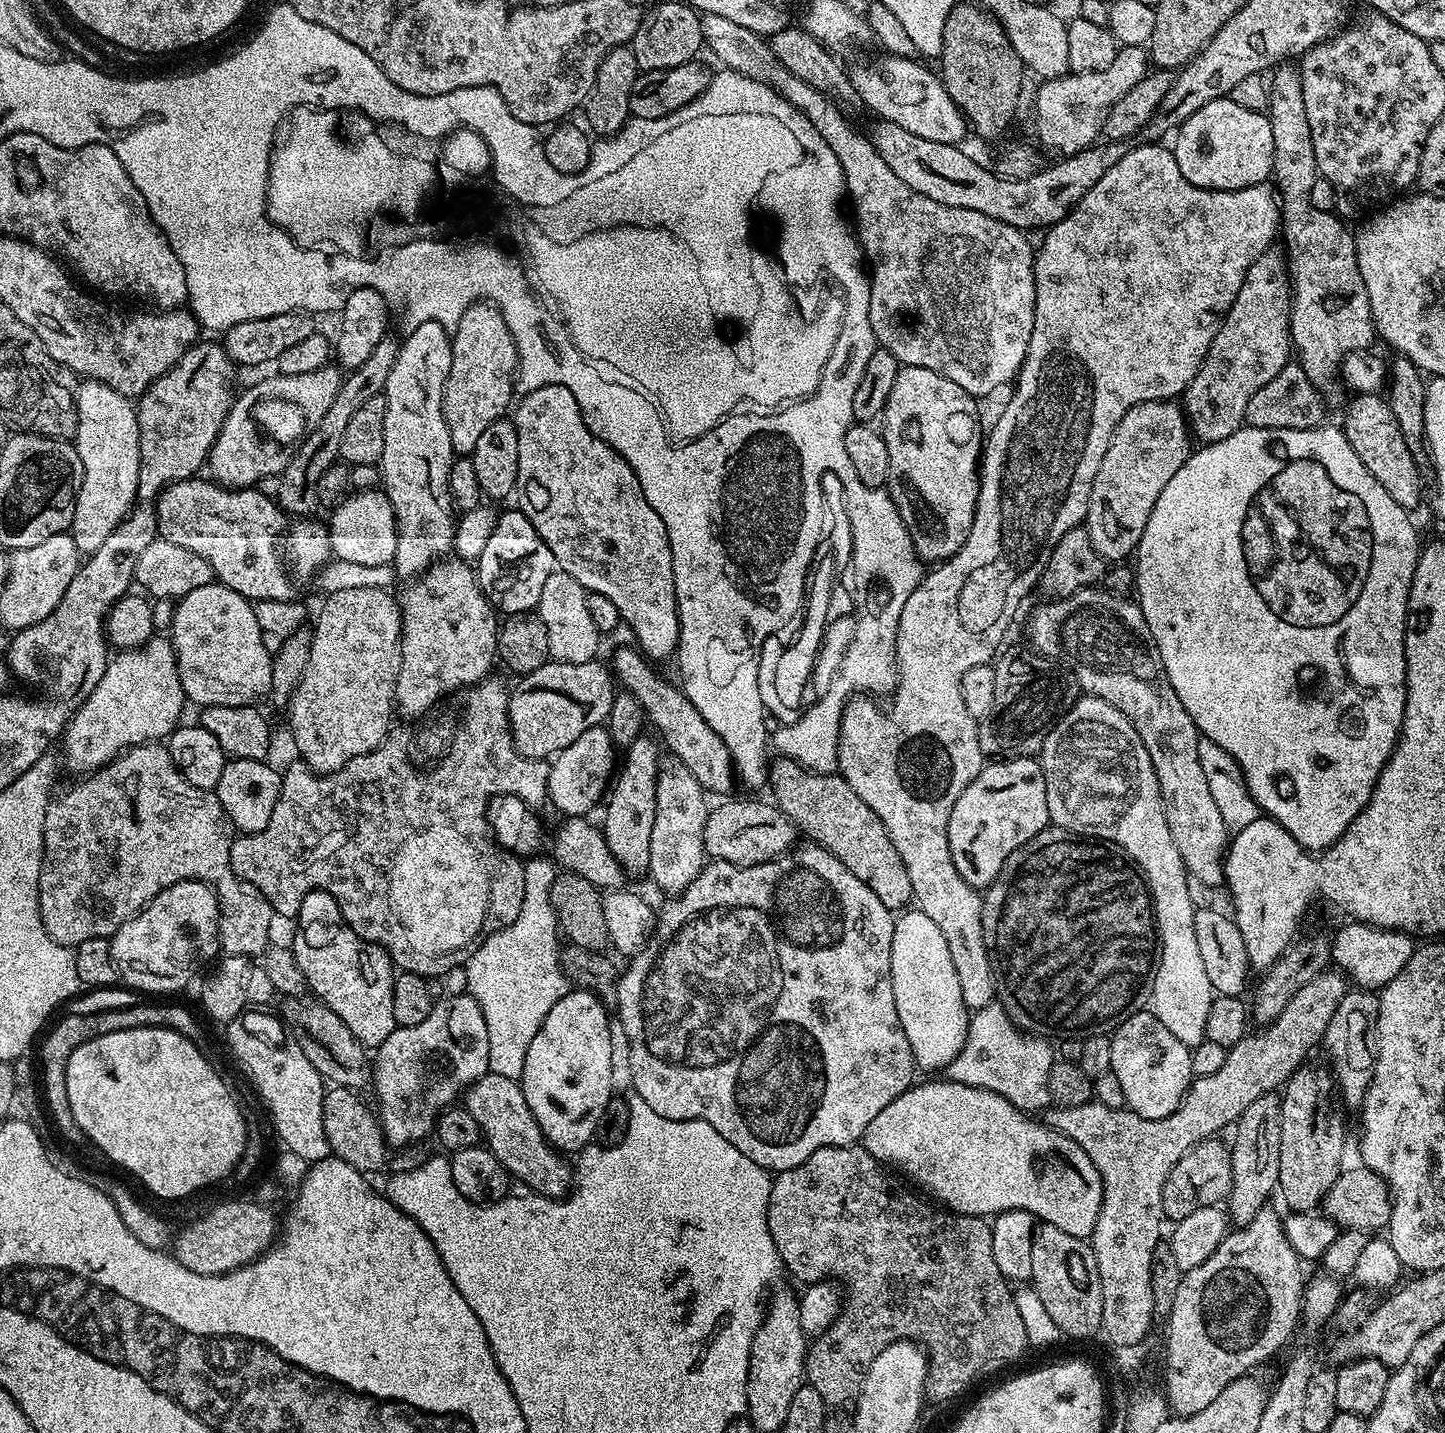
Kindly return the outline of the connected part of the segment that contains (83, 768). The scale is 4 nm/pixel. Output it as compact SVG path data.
M154 635L140 648L117 651L109 659L102 682L98 682L82 701L62 733L70 771L91 774L97 768L111 764L129 748L163 741L176 731L186 697L179 680L172 641L160 636Z

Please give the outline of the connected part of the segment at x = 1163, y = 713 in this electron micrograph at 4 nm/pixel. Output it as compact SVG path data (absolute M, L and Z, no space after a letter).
M1093 586L1069 596L1049 599L1049 604L1040 604L1033 610L1032 617L1028 620L1027 643L1040 655L1067 668L1071 679L1087 695L1102 698L1110 702L1110 706L1126 714L1134 730L1138 730L1138 738L1142 738L1150 754L1150 762L1154 762L1154 774L1158 778L1162 806L1166 810L1166 826L1170 826L1174 846L1178 846L1178 854L1182 854L1182 862L1188 875L1199 878L1201 882L1220 886L1225 883L1224 857L1230 843L1230 833L1222 822L1222 813L1214 802L1214 794L1210 794L1206 774L1202 774L1202 737L1190 714L1186 714L1186 706L1178 702L1174 686L1170 686L1166 678L1158 646L1150 634L1150 626L1146 626L1146 618L1139 603L1132 598L1127 600L1128 598L1127 595L1115 596L1103 587Z

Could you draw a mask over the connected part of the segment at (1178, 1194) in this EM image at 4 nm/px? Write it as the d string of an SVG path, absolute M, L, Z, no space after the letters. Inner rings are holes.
M1220 1138L1198 1142L1170 1170L1167 1182L1164 1183L1164 1215L1175 1222L1194 1214L1194 1210L1206 1206L1220 1206L1227 1201L1232 1185L1232 1153L1229 1145Z

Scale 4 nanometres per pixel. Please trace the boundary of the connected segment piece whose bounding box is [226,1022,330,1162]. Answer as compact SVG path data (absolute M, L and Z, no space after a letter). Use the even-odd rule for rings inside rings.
M240 1022L229 1023L226 1029L228 1044L232 1047L237 1062L244 1067L249 1082L256 1087L257 1094L264 1099L264 1104L272 1115L272 1124L284 1143L281 1145L310 1162L327 1160L330 1153L322 1124L326 1081L318 1074L318 1070L314 1070L314 1066L310 1066L310 1058L306 1058L306 1054L302 1054L298 1047L276 1047L255 1037Z

